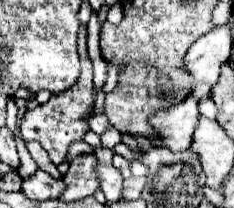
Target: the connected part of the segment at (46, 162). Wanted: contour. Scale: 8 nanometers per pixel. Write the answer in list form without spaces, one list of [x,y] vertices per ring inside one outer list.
[[[26,142],[26,148],[28,148],[28,152],[30,152],[30,156],[34,158],[34,162],[36,162],[36,166],[38,166],[38,170],[44,170],[44,172],[48,172],[52,178],[62,178],[62,174],[58,172],[58,168],[50,162],[50,158],[48,158],[48,154],[46,154],[46,150],[38,144],[38,142]]]

